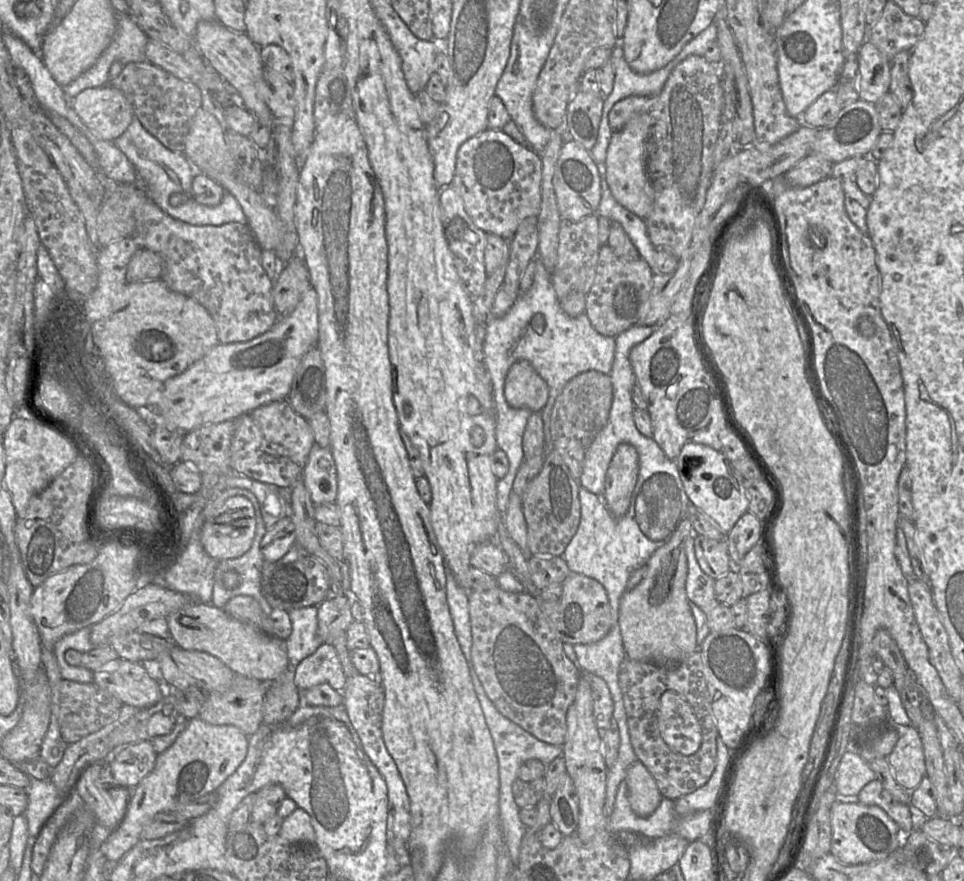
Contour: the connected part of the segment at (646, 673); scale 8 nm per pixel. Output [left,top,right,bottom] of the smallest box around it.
[618,647,719,801]

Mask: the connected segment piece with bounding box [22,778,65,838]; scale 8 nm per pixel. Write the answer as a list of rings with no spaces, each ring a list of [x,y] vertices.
[[[35,778],[24,789],[27,794],[27,806],[23,816],[27,821],[27,832],[30,838],[36,838],[65,796],[61,796],[53,783]]]

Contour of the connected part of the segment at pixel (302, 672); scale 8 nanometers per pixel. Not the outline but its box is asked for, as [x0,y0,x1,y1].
[294,643,347,692]

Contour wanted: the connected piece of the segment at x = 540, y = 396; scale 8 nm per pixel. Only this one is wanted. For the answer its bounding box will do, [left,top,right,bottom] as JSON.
[504,360,549,411]

